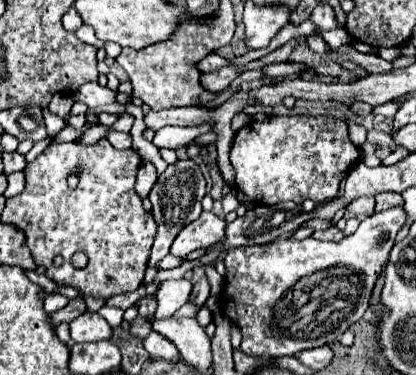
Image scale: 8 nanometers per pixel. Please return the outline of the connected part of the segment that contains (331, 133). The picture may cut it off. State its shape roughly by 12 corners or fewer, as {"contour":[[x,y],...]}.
{"contour":[[250,121],[230,161],[254,205],[338,195],[358,147],[344,121]]}

